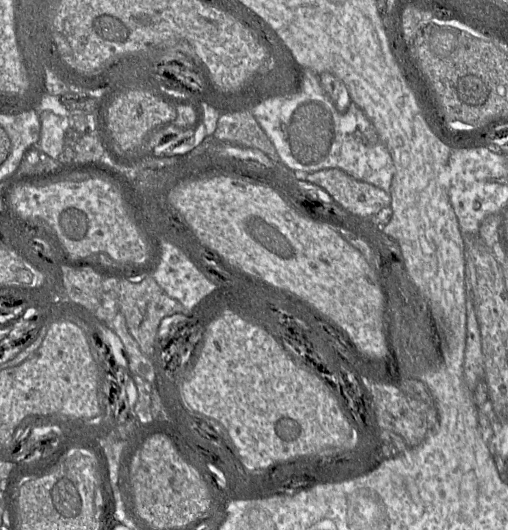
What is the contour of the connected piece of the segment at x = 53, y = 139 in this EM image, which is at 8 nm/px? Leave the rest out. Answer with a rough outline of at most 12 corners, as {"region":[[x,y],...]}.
{"region":[[50,111],[39,113],[36,150],[57,159],[71,117]]}

